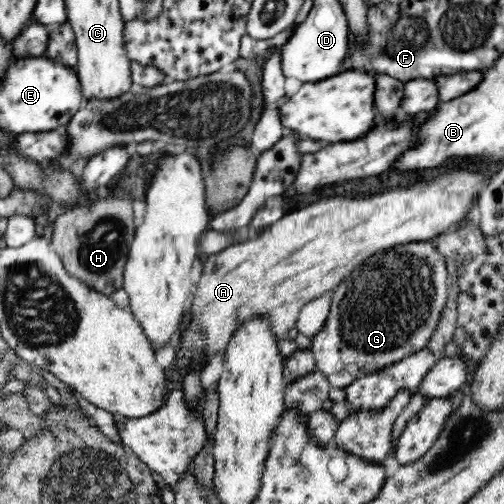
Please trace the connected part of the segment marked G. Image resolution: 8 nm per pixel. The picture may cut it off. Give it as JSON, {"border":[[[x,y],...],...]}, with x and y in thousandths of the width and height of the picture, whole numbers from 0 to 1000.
{"border":[[[855,480],[792,486],[742,504],[710,524],[698,544],[677,558],[653,585],[653,625],[639,655],[617,671],[625,726],[647,746],[657,770],[685,772],[718,746],[738,742],[772,722],[845,688],[877,627],[889,587],[889,536],[883,516]]]}

